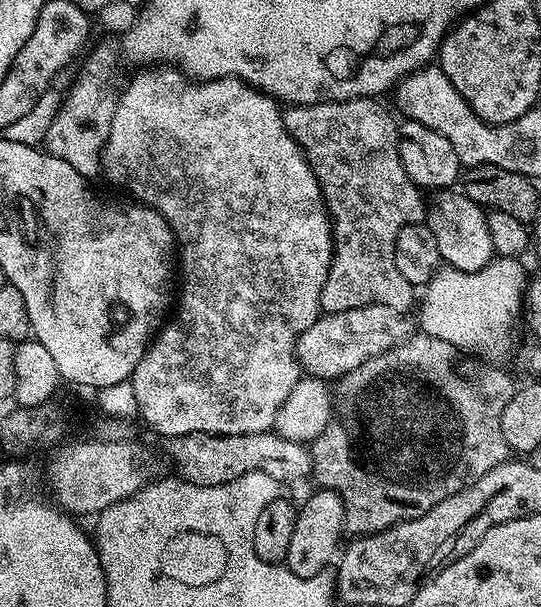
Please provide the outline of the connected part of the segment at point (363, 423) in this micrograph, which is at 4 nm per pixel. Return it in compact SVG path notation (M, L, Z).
M412 333L403 342L398 343L393 349L381 353L377 357L369 357L365 365L357 365L349 373L345 373L337 380L333 387L333 414L329 425L310 444L311 449L311 475L316 479L318 486L325 491L335 491L341 497L345 507L345 517L343 526L346 534L351 537L360 535L372 535L378 531L389 529L401 521L409 521L429 513L433 505L441 505L445 497L453 497L453 493L461 493L473 481L485 477L489 469L497 469L497 465L508 462L509 448L505 441L505 433L501 433L501 413L505 413L505 405L509 405L517 386L505 372L495 367L492 371L483 371L480 375L475 375L472 379L459 379L455 372L455 355L457 348L449 341L441 341L441 337L429 337L422 333Z

